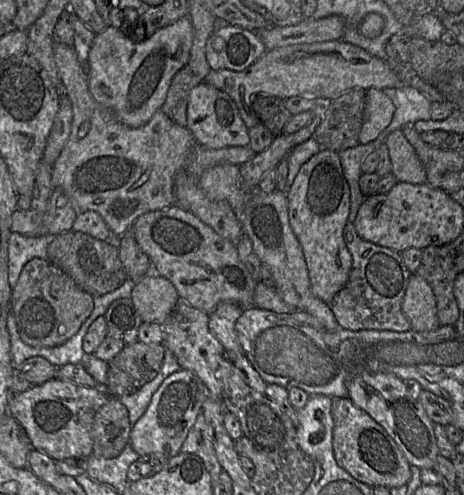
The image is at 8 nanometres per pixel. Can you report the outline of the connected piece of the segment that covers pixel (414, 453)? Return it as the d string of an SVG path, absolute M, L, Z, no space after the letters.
M364 372L350 378L346 386L350 400L386 430L410 465L433 470L440 455L434 434L434 423L420 401L409 395L403 380L393 374Z

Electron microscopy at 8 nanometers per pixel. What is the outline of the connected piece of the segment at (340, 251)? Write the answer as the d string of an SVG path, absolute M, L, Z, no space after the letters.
M323 149L313 155L302 165L286 195L289 223L304 253L311 292L329 305L346 285L352 268L352 255L344 239L350 212L350 191L339 151Z

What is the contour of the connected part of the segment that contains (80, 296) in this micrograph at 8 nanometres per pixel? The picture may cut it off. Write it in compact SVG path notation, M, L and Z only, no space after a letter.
M47 258L27 262L11 292L10 310L21 339L35 347L54 347L73 337L94 308L94 296L85 292Z

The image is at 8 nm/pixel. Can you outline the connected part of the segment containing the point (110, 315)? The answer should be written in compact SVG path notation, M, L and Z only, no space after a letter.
M130 297L112 302L104 317L107 337L121 339L126 345L138 340L138 331L143 321Z

